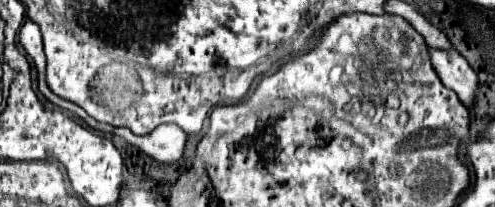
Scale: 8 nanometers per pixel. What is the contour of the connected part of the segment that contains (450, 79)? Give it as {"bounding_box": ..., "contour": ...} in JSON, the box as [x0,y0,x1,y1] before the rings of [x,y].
{"bounding_box":[429,48,479,108],"contour":[[[429,48],[429,52],[431,52],[431,60],[443,84],[451,88],[467,108],[471,108],[471,104],[475,102],[477,90],[479,90],[479,80],[473,68],[455,50],[439,52],[439,50]]]}

